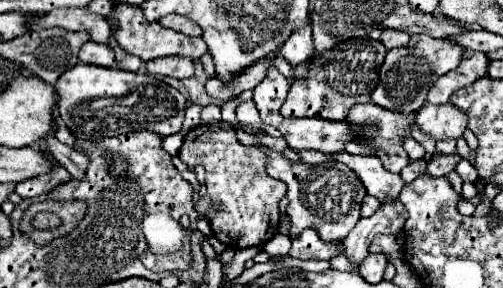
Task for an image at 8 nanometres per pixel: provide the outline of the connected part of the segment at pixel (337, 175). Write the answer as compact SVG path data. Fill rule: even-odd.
M262 144L256 146L262 148L266 154L266 172L288 186L286 198L290 200L290 204L286 214L290 216L292 222L290 228L292 236L300 234L304 228L314 228L320 240L324 242L344 240L360 220L360 202L366 196L364 186L360 186L356 174L352 174L352 170L348 170L344 164L334 160L310 166L302 162L292 162L284 154L274 154L268 162L268 148Z

